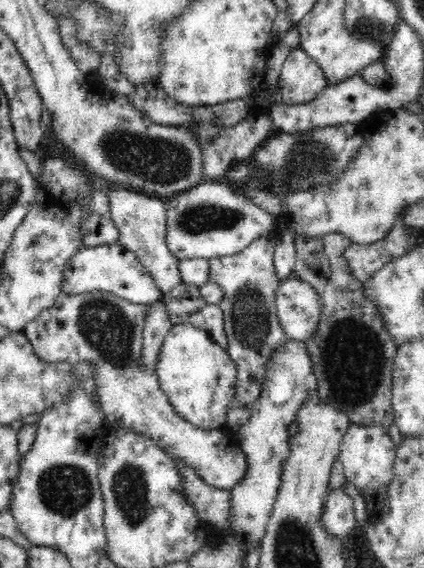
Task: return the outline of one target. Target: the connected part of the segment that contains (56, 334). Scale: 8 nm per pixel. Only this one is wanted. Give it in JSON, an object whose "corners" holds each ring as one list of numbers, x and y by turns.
{"corners":[[102,290,84,294,61,292,52,306,42,310,34,320,28,322,23,333,28,337,34,354,41,362,68,363,70,365,89,364,94,367,95,394,110,428,128,429,140,433,156,443,174,459,182,459,192,467,198,476,210,487,230,490,246,476,248,459,233,433,220,429,206,430,195,427,178,415,166,393,161,389,158,375,154,369,144,367,141,354,143,348,143,328,147,305,134,304,124,298]]}

